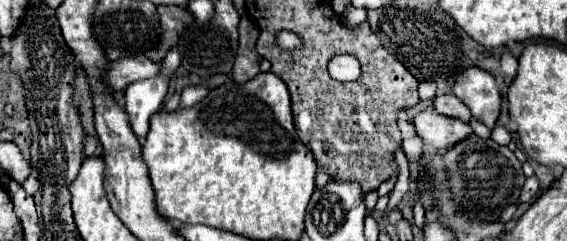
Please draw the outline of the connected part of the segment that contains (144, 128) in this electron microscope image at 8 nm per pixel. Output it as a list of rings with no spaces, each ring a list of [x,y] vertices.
[[[177,47],[166,53],[162,69],[158,75],[142,81],[134,81],[126,87],[124,99],[126,99],[126,113],[132,131],[138,137],[146,137],[148,133],[148,119],[152,113],[156,113],[166,97],[170,75],[181,64],[181,55]]]

